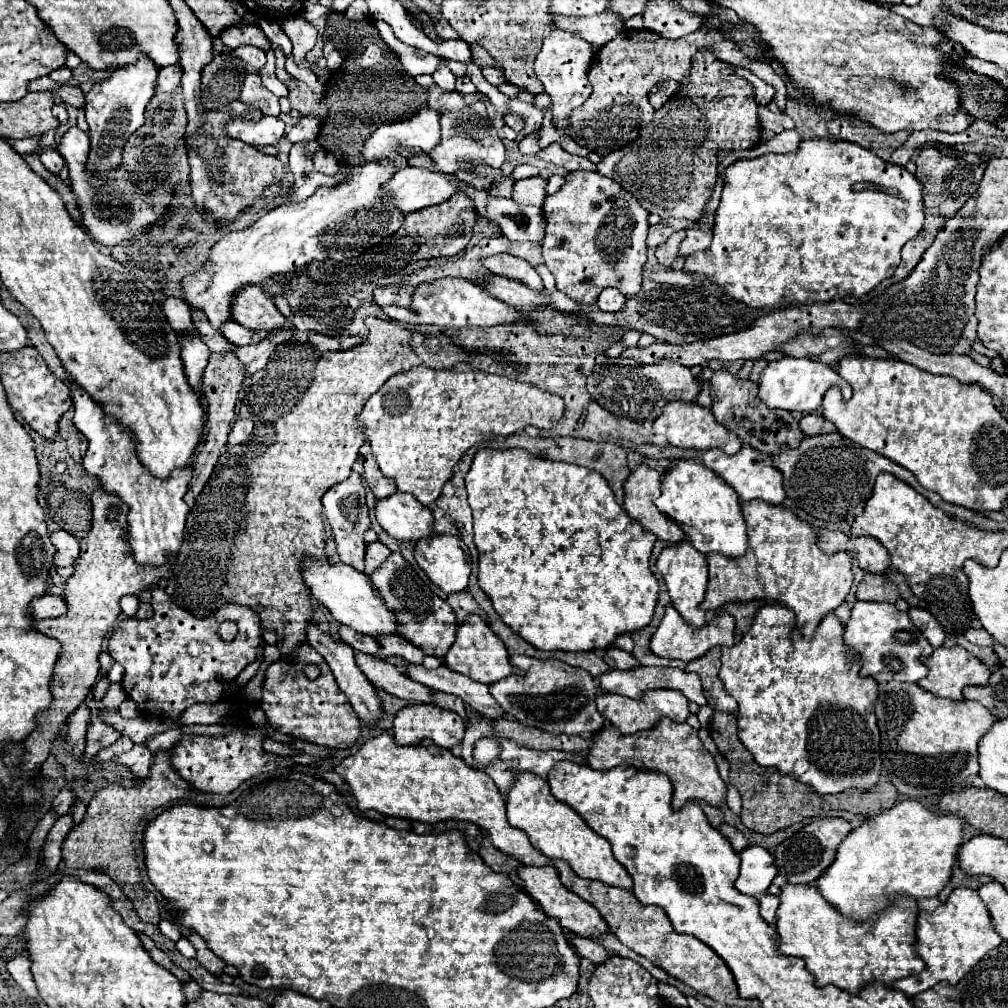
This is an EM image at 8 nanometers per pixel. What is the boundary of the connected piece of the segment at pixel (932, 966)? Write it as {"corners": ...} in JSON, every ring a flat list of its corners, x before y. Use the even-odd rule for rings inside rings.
{"corners":[[966,887,954,889,948,901,934,911,920,911,916,937,916,951,926,961,926,969,912,979,900,979,892,983,892,987,900,989,906,997,914,997,920,991,934,987,938,981,948,981,950,985,956,985,990,949,1002,943,1000,935,992,927,984,901,980,901,974,889]]}

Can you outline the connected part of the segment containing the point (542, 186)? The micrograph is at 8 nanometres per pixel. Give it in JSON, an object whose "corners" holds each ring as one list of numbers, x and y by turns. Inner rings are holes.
{"corners":[[530,177,514,183,512,199,520,205,536,205,542,207,546,199,546,179]]}

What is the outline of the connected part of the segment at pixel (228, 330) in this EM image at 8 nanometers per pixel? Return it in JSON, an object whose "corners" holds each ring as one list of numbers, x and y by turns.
{"corners":[[236,321,224,323,224,327,222,327,220,331,222,331,222,335,224,335,230,343,234,343,234,345,256,345,256,343,260,343,260,339,262,339,260,333,256,333,256,331,252,331,252,329,244,329,244,327,238,325]]}

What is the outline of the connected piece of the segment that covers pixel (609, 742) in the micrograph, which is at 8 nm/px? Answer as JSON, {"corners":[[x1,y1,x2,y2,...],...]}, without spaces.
{"corners":[[660,719,652,729,636,735,622,735,614,725,610,725,596,733,596,741,592,741,592,749,586,753,586,761,592,769,602,771,626,763,638,769,652,769,668,775,674,787,674,809,680,809,686,801,702,799,714,807,720,807,726,801,726,783,718,773,714,757,704,749,698,733,688,723]]}

